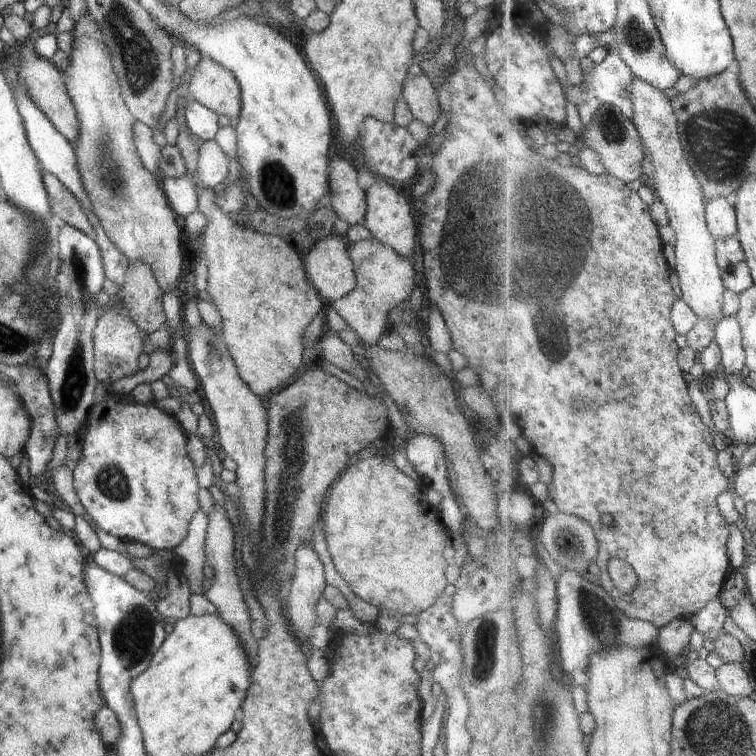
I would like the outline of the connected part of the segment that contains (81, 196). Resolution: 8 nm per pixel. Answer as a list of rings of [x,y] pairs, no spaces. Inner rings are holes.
[[[19,79],[14,96],[19,113],[23,118],[23,125],[30,148],[34,151],[40,166],[50,171],[56,178],[59,178],[78,199],[78,202],[82,204],[82,207],[91,210],[91,200],[89,199],[88,193],[84,190],[72,145],[67,141],[67,138],[64,138],[54,128],[54,125],[48,120],[48,117],[32,102],[32,99],[26,94],[23,83]]]

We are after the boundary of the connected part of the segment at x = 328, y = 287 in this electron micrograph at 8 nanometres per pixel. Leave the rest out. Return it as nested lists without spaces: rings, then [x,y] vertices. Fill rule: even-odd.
[[[332,234],[315,242],[304,266],[310,283],[325,303],[332,304],[356,288],[355,268],[343,236]]]

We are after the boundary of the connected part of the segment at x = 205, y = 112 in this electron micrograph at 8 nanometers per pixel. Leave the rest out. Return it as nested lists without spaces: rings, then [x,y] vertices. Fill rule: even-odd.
[[[189,100],[184,113],[190,133],[202,141],[211,141],[218,132],[218,115],[198,101]]]

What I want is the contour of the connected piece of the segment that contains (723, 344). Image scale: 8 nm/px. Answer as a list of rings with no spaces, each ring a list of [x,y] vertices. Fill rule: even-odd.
[[[739,315],[724,316],[722,322],[716,324],[716,342],[722,348],[722,373],[725,376],[740,375],[747,364],[747,350],[744,342],[744,330]]]

